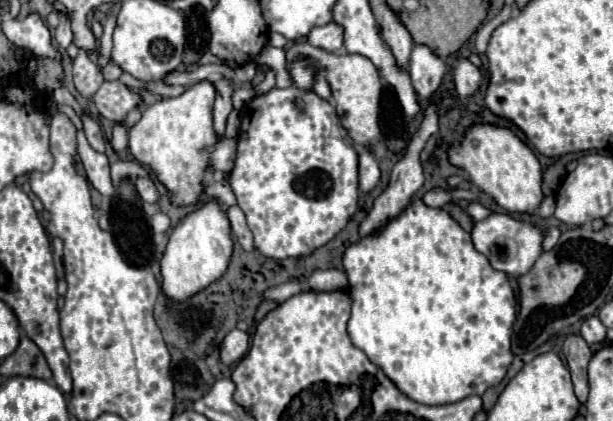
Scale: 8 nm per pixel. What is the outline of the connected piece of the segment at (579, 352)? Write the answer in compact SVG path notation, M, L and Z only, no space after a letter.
M577 334L577 336L569 336L563 342L563 354L567 358L567 366L571 370L571 378L573 378L573 388L575 388L575 396L581 404L585 404L587 394L589 394L589 384L587 384L587 364L593 356L593 352L589 350L587 342Z

